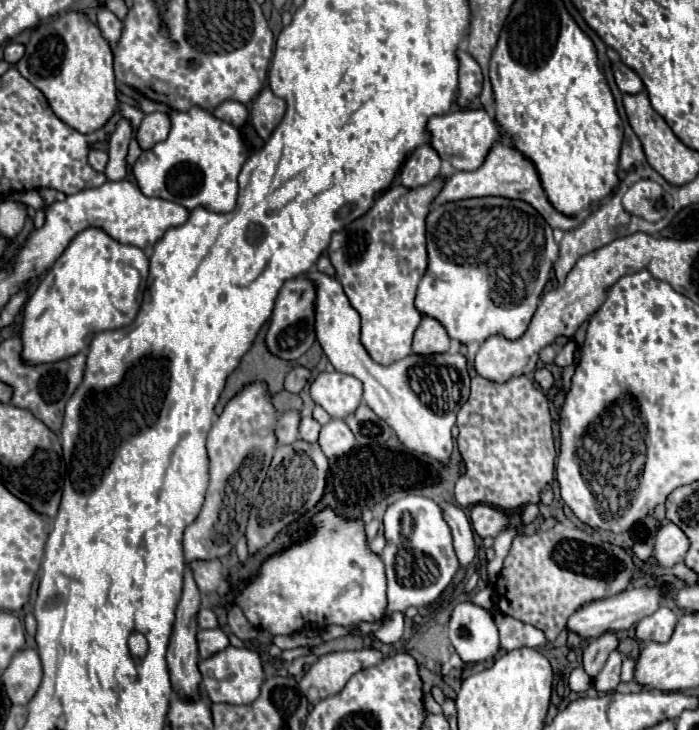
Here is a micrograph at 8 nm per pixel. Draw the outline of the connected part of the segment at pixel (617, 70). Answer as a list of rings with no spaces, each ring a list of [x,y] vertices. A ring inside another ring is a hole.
[[[614,62],[612,70],[614,70],[614,76],[616,76],[616,84],[624,94],[640,94],[640,92],[644,92],[644,82],[624,62]]]

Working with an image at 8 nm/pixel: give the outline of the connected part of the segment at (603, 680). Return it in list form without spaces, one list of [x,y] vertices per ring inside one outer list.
[[[614,650],[604,668],[600,670],[600,674],[594,678],[594,688],[598,692],[614,692],[618,682],[620,682],[620,664],[622,664],[622,654],[618,650]]]

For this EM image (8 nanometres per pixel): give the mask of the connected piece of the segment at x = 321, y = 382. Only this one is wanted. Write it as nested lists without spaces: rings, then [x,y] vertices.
[[[322,372],[312,382],[310,396],[332,418],[346,418],[362,402],[362,382],[350,374]]]

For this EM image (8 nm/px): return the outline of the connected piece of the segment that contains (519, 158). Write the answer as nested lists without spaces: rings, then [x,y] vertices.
[[[498,142],[490,150],[488,158],[484,160],[484,164],[478,170],[474,170],[474,172],[456,172],[456,174],[448,176],[444,188],[440,190],[440,194],[436,196],[434,202],[444,204],[444,202],[454,202],[454,200],[464,200],[464,198],[480,198],[480,196],[504,196],[504,198],[524,200],[530,206],[534,206],[552,228],[560,228],[564,232],[572,230],[580,224],[580,220],[576,216],[564,216],[562,212],[558,212],[550,204],[550,200],[548,200],[548,196],[546,196],[546,192],[540,184],[540,176],[538,176],[536,166],[520,150],[516,150],[508,142]]]

